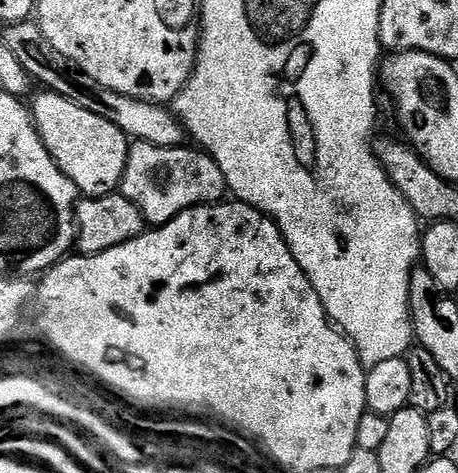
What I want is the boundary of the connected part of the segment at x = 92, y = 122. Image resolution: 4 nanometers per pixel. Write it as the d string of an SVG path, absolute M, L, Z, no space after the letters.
M47 90L38 92L31 97L32 104L30 100L32 121L46 150L62 174L74 182L77 193L87 198L108 196L117 191L126 170L129 137L118 126L114 126L114 122L106 122L106 118L98 118L98 114L90 114L90 110L82 110L78 102L70 102L70 98L62 98L62 94Z

